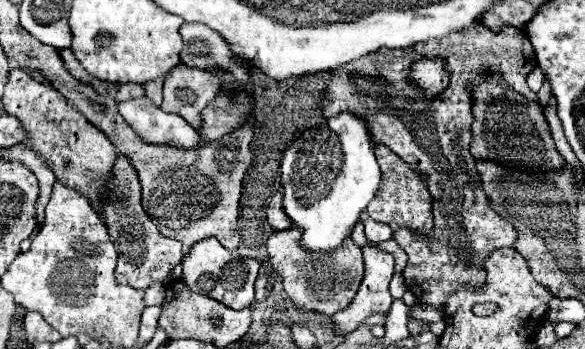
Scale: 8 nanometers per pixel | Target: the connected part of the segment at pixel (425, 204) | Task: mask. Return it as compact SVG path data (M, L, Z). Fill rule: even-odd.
M376 145L376 159L382 169L380 187L376 191L376 197L368 203L368 215L376 221L392 225L396 231L398 227L408 227L412 231L420 231L424 235L432 233L432 197L424 185L424 179L420 173L414 173L414 169L404 163L396 153L392 153L386 145Z

